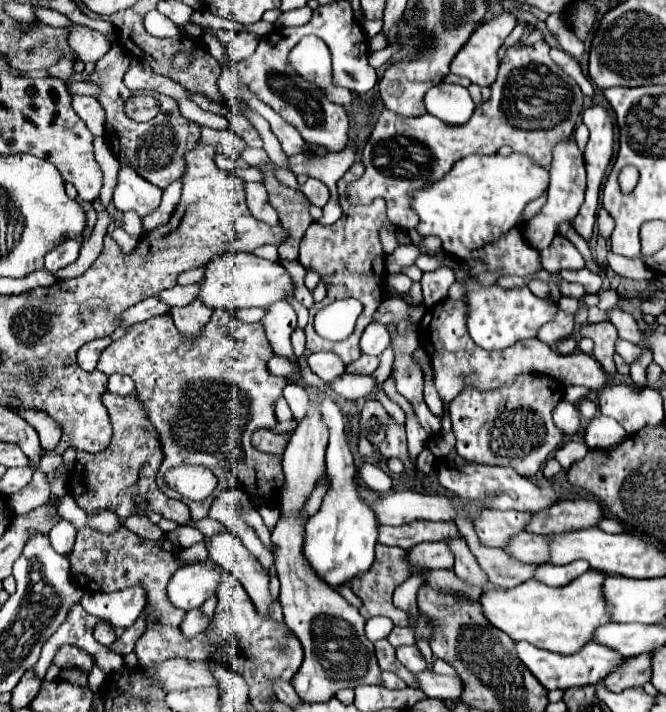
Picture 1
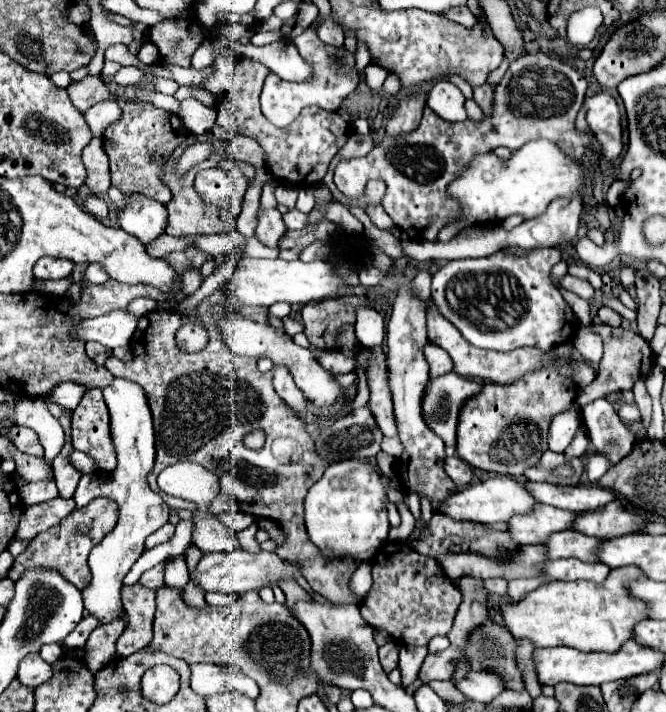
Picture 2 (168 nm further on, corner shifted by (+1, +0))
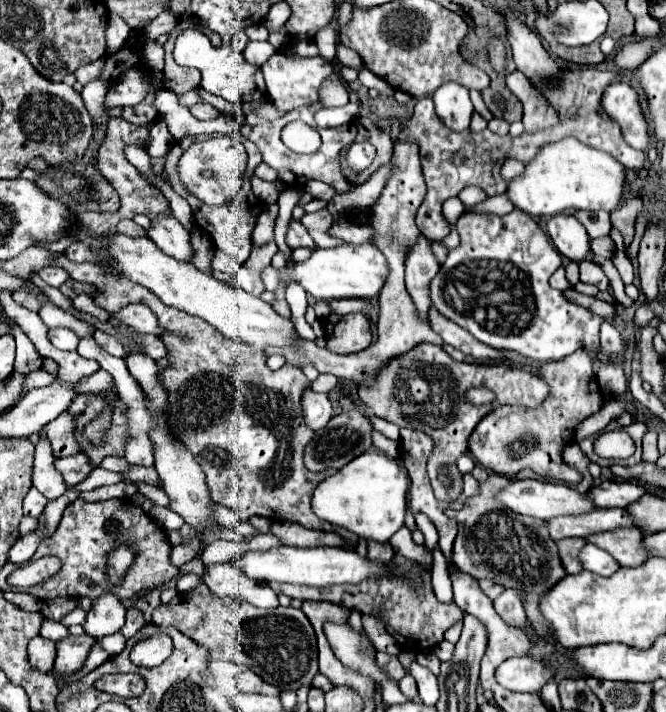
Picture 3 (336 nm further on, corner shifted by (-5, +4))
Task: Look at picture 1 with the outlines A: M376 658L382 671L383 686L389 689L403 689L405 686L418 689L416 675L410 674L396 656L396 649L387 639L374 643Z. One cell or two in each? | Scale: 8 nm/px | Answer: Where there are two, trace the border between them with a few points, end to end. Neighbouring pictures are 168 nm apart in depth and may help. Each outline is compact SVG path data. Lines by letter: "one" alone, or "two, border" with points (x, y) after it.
A: two, border (382, 671), (386, 670), (395, 673), (407, 685)

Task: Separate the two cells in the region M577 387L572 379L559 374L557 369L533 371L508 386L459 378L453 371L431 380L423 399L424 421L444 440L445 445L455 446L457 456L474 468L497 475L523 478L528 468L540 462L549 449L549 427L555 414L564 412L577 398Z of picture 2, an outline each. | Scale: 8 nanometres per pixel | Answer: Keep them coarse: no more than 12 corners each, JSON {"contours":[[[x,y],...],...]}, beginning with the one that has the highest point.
{"contours":[[[555,368],[483,382],[460,408],[457,456],[523,478],[575,403]],[[453,371],[428,383],[424,421],[456,445],[460,408],[483,382]]]}

